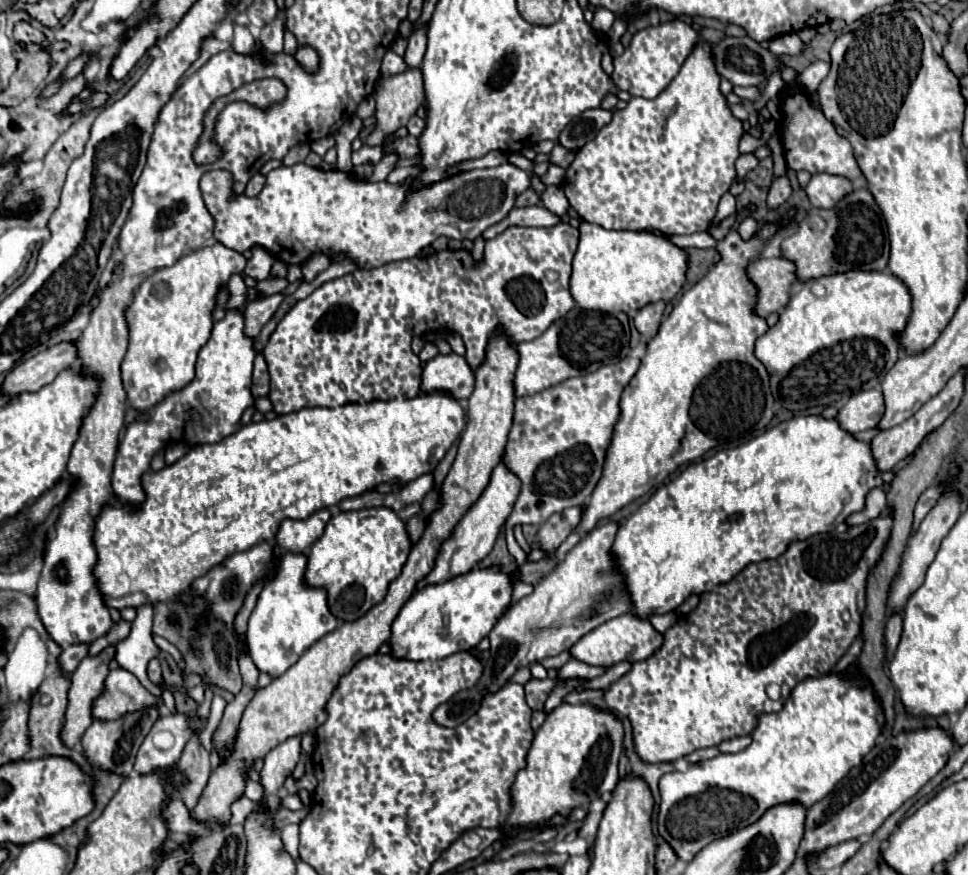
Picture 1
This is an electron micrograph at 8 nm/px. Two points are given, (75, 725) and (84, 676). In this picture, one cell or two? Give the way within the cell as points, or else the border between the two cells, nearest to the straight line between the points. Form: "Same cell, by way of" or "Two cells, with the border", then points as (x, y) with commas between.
Same cell, by way of (82, 692)

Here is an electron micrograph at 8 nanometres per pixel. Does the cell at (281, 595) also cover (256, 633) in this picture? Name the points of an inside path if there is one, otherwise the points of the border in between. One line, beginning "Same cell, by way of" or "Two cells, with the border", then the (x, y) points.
Same cell, by way of (263, 638)

